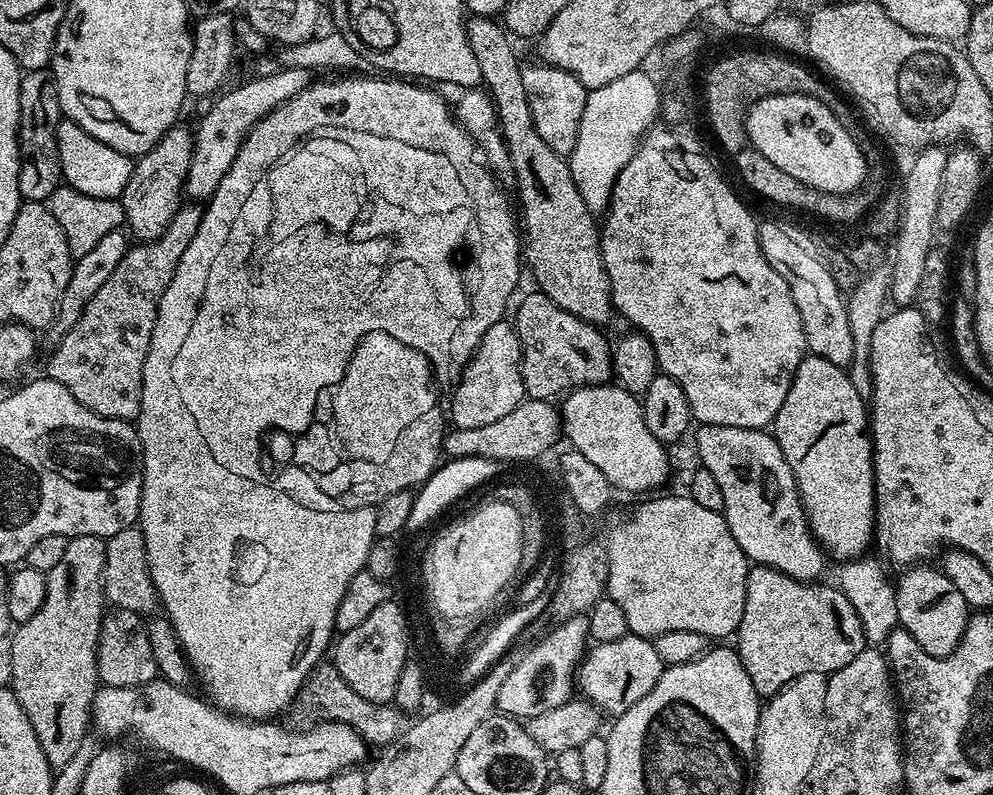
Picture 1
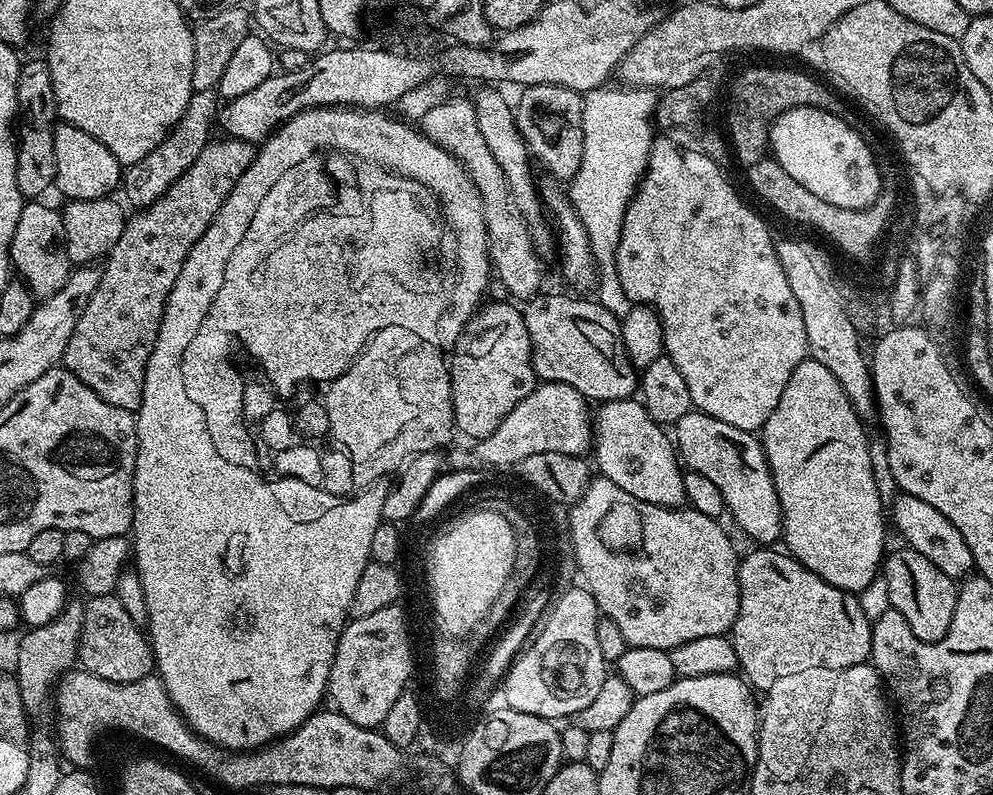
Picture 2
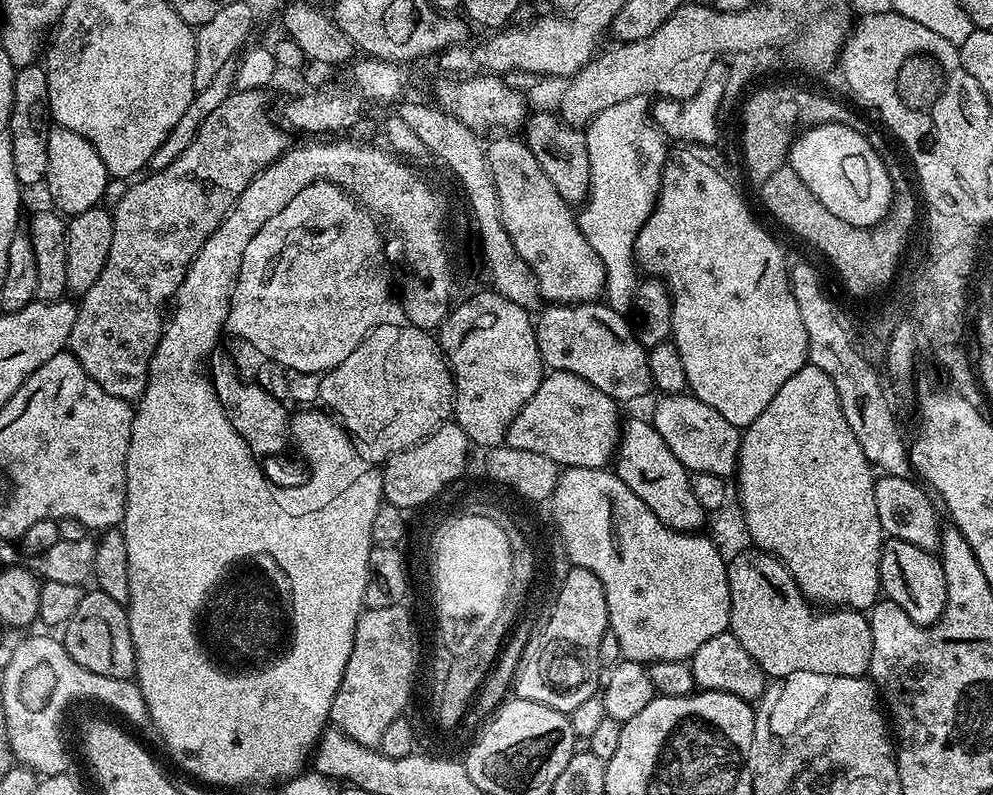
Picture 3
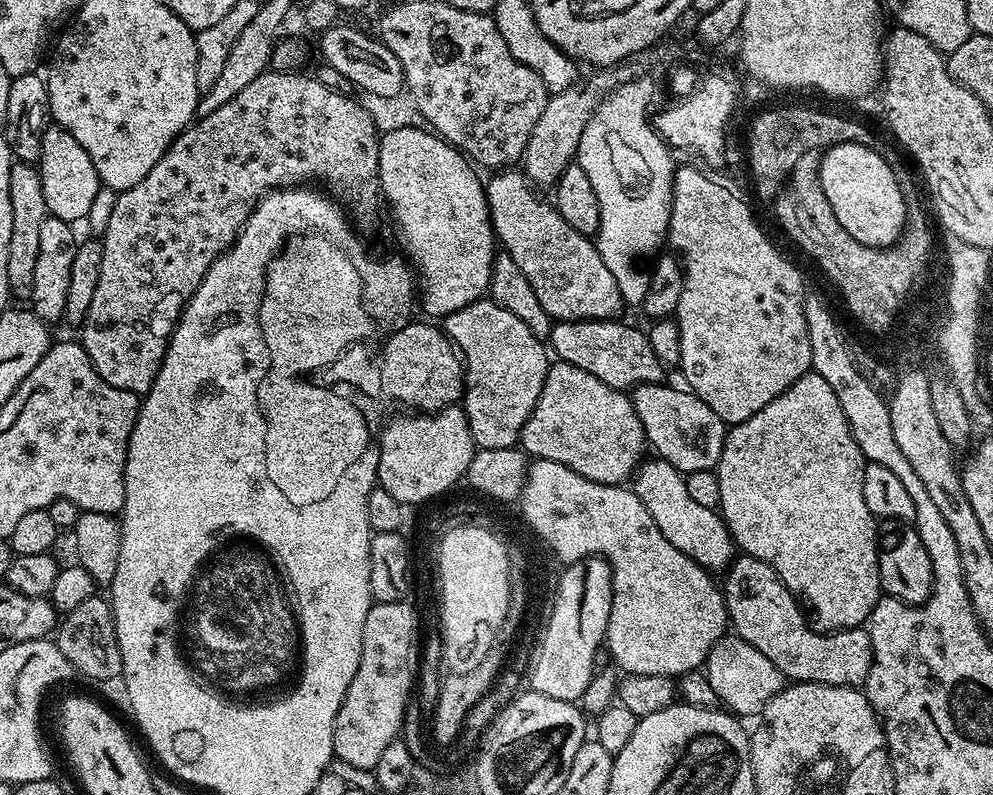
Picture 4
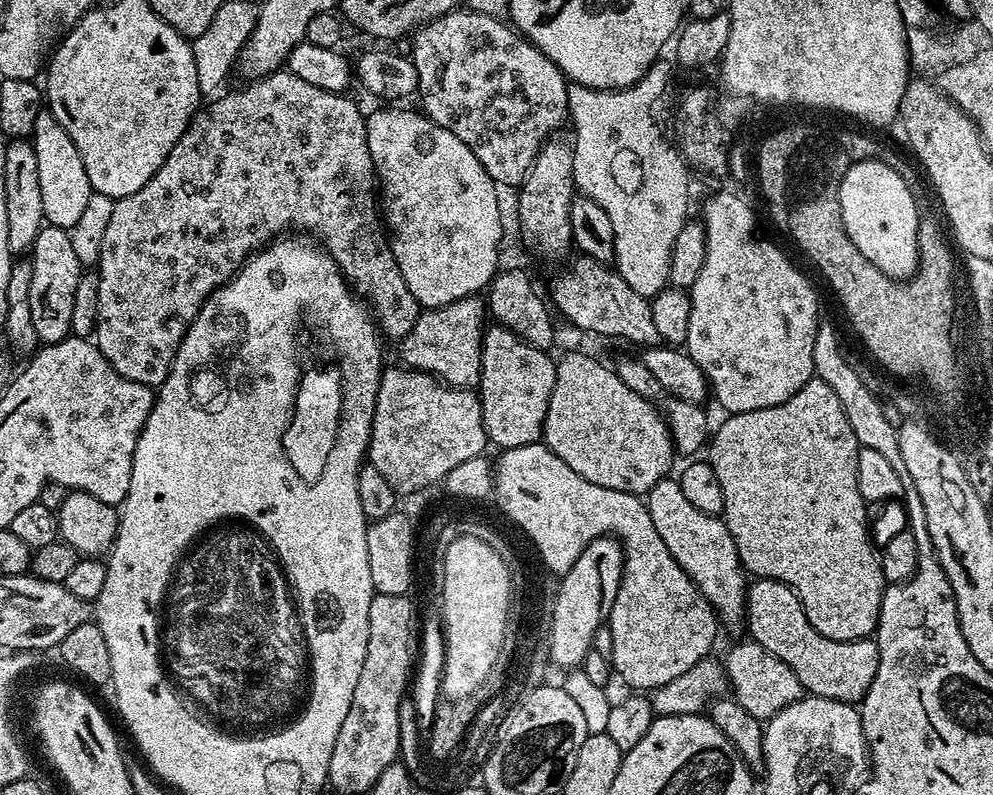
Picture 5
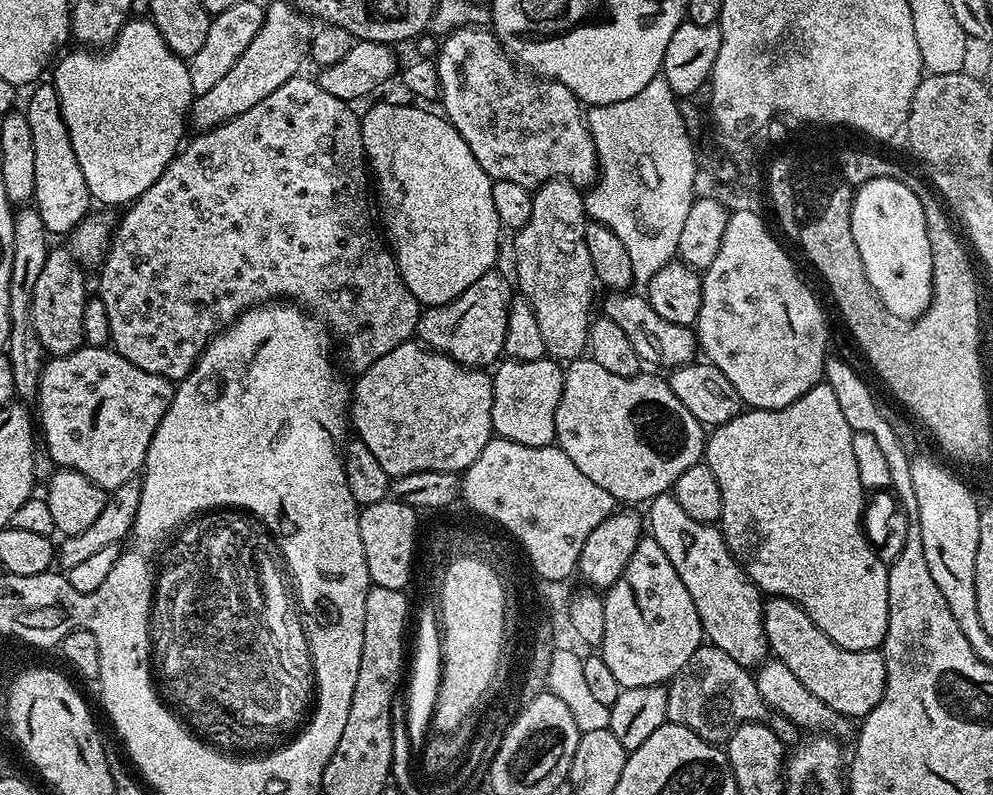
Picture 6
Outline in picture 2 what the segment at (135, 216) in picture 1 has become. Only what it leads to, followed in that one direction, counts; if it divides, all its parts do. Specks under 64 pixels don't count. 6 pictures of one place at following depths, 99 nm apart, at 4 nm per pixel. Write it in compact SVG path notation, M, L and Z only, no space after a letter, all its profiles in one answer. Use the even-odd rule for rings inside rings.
M215 89L193 92L182 118L178 120L166 138L145 157L129 165L122 176L122 185L128 193L130 205L134 208L145 208L164 196L173 185L193 165L195 158L201 154L210 142L210 130L215 127L220 109L220 98Z

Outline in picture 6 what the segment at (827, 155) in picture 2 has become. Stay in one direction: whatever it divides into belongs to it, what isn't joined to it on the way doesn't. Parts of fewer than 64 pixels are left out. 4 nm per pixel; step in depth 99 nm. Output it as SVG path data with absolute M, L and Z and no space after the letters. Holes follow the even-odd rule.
M876 177L855 189L852 197L850 230L861 254L869 286L885 306L885 310L904 321L916 321L927 310L932 298L934 262L930 254L930 238L926 230L926 214L918 197L902 182L892 177Z

